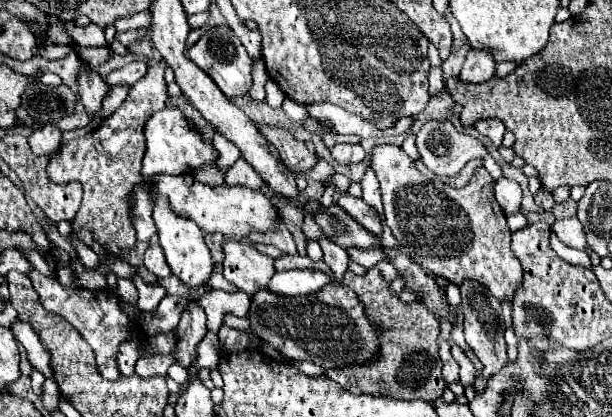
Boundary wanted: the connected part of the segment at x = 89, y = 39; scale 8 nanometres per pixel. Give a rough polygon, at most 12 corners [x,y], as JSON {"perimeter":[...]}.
{"perimeter":[[52,18],[50,24],[64,24],[68,34],[80,46],[104,46],[104,30],[96,24],[86,28],[74,22]]}

